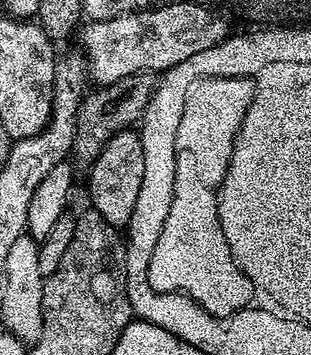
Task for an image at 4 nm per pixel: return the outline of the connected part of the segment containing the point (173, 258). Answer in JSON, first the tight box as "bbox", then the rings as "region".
{"bbox":[148,76,254,316],"region":[[[205,76],[190,86],[174,142],[177,157],[184,158],[188,152],[188,160],[181,159],[174,166],[174,202],[170,202],[170,214],[166,214],[162,234],[158,234],[158,246],[154,246],[154,254],[150,254],[148,281],[154,290],[183,292],[215,316],[229,316],[253,303],[254,285],[232,260],[230,246],[226,246],[226,234],[222,234],[216,205],[236,135],[254,95],[252,83],[247,76]]]}

